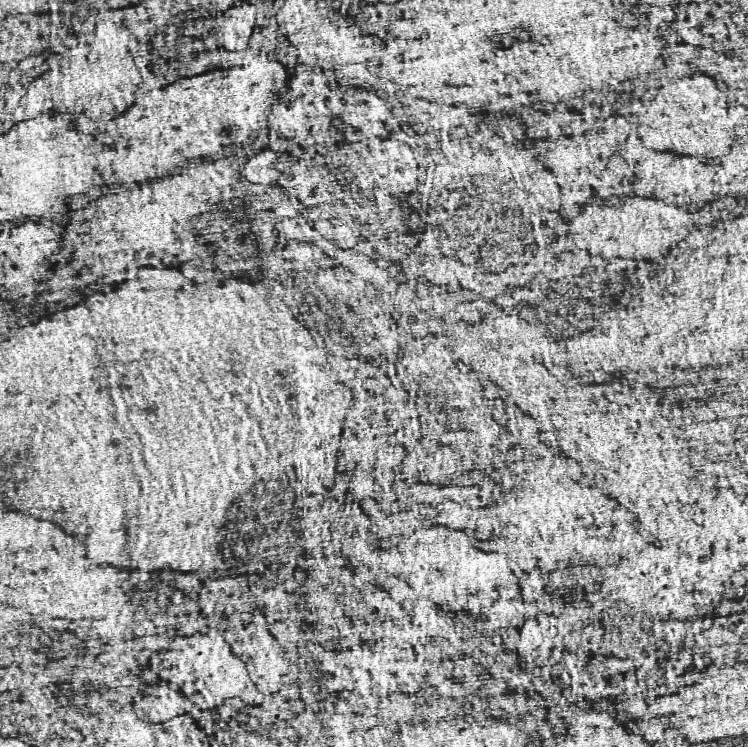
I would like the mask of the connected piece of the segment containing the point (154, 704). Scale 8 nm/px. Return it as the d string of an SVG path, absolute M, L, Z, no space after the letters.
M168 682L150 686L144 694L138 694L132 706L136 718L150 724L166 724L180 718L188 708L188 698L180 688Z

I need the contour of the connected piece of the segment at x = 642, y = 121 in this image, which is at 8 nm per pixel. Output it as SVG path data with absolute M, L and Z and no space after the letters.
M700 76L666 82L638 118L638 138L650 150L670 150L684 156L720 158L730 152L732 124L724 90Z

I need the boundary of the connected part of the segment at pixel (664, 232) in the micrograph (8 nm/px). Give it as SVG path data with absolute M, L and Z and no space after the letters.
M614 196L586 206L574 218L574 240L580 248L594 254L658 260L690 234L692 224L690 214L672 204L638 196Z

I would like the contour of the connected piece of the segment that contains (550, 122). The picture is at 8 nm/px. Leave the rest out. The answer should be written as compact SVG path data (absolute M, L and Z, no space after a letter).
M528 108L524 114L524 122L526 122L526 130L528 130L530 138L558 138L558 136L562 136L562 128L556 124L556 120L542 110Z

